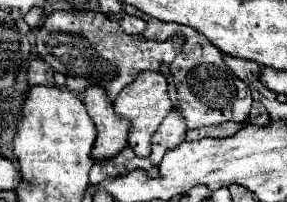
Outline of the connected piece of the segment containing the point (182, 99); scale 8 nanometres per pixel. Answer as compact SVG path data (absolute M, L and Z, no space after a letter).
M143 16L143 18L147 22L143 36L149 40L165 42L173 34L183 34L187 38L183 52L171 62L171 72L173 72L173 80L177 86L177 100L179 100L177 108L179 108L179 114L183 116L187 128L193 130L193 128L203 128L203 126L221 126L225 122L243 124L249 118L249 110L251 110L251 102L253 102L251 90L243 80L239 80L225 66L223 54L219 52L219 48L215 48L203 34L195 32L189 26L161 22L151 16Z

